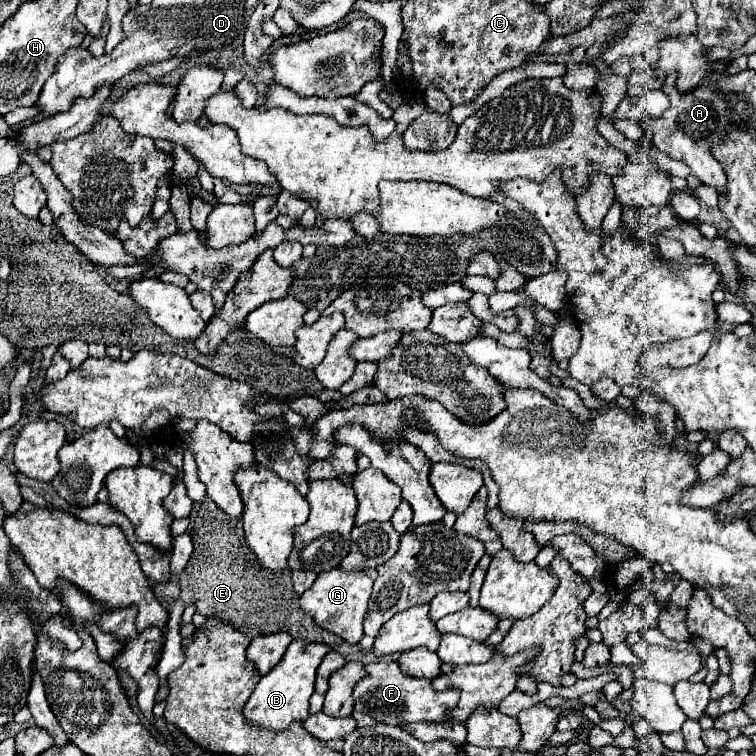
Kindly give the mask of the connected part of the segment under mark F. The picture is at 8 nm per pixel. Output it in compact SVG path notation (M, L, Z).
M376 662L368 664L368 678L354 686L354 710L372 716L384 724L412 724L412 722L444 722L448 720L448 712L458 704L458 690L450 688L444 692L436 692L430 680L410 678L402 674L398 662Z

